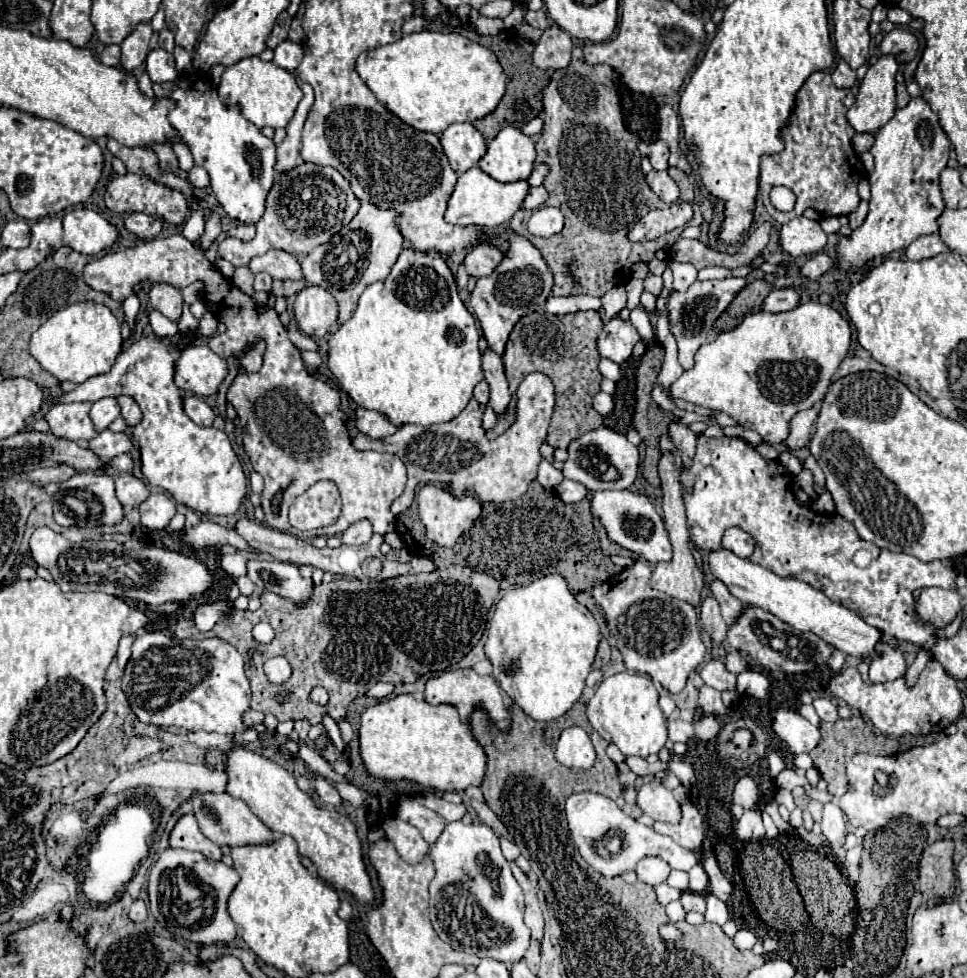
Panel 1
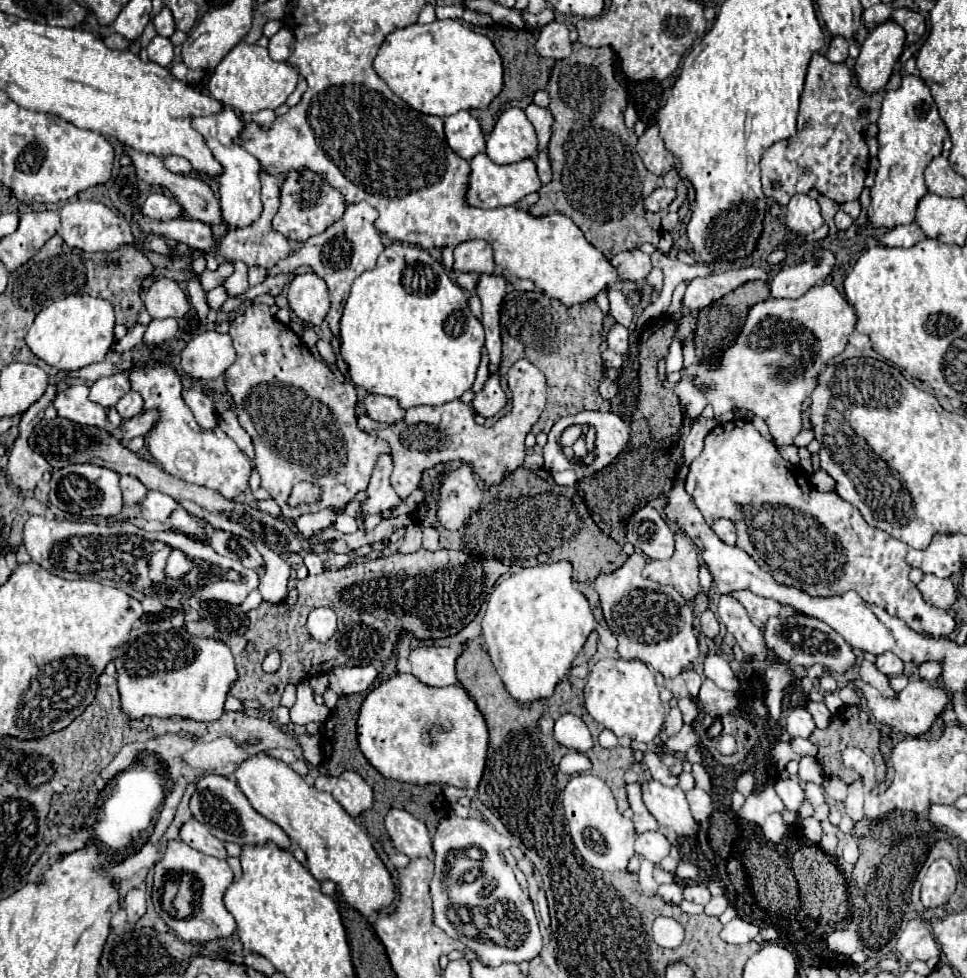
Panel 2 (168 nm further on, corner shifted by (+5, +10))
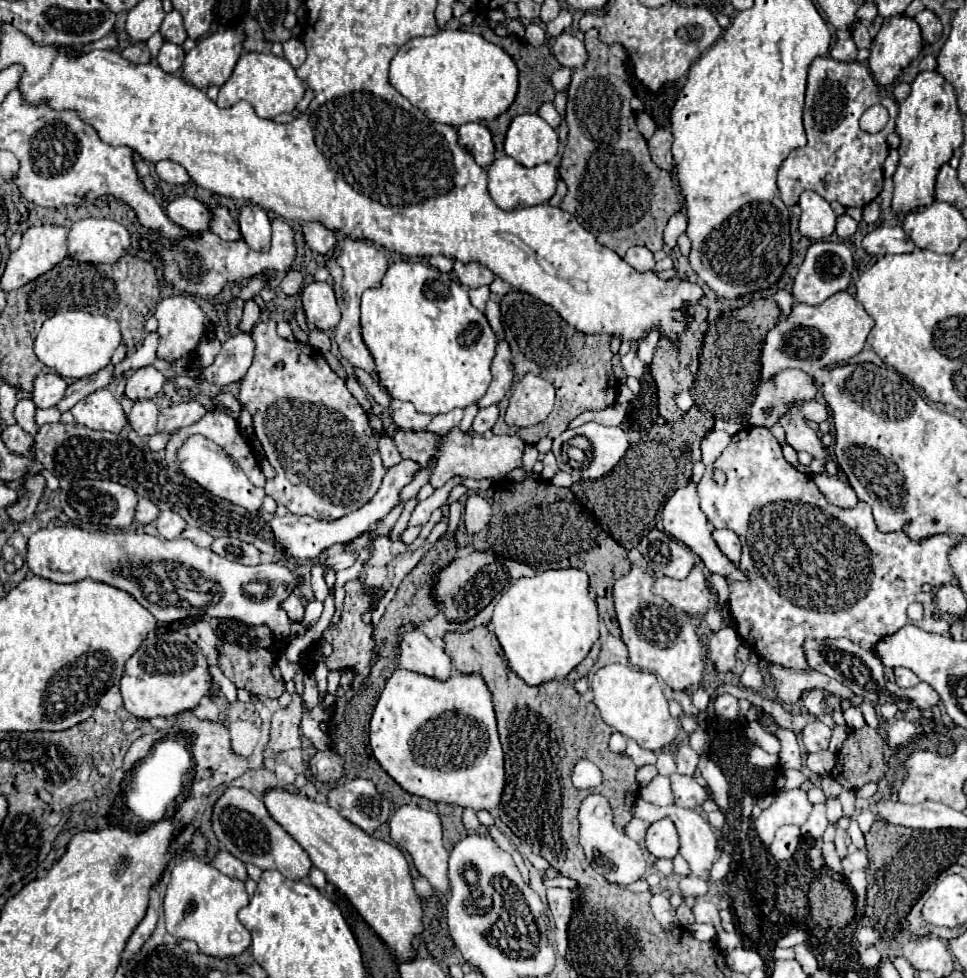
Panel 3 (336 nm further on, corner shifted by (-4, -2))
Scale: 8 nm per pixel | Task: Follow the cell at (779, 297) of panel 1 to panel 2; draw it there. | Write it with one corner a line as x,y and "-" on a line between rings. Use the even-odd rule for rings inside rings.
815,247
813,255
809,255
803,263
781,269
779,275
773,277
771,297
781,299
799,299
805,295
813,285
825,281
835,267
835,255
827,247

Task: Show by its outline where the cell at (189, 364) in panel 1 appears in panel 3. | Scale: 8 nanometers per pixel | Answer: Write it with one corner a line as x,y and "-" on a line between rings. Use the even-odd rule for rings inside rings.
238,333
222,345
214,363
202,369
202,377
204,381
214,385
236,383
250,369
252,357
254,357
252,337
248,333

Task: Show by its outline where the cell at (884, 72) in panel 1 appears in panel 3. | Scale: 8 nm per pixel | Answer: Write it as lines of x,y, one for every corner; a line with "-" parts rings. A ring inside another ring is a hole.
898,15
884,19
872,49
870,49
870,71
878,85
892,85
904,67
918,57
922,49
920,27
914,19

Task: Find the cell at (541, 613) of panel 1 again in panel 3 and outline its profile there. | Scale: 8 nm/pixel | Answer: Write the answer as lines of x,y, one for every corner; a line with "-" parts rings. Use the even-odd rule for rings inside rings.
580,569
544,571
536,577
522,577
504,587
502,597
492,615
494,635
506,655
508,665
524,683
538,687
552,679
566,679
566,675
584,661
592,645
598,641
598,611
596,603
588,597
588,575

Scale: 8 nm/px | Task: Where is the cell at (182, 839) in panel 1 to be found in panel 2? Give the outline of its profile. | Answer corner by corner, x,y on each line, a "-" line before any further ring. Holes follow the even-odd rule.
191,819
191,821
187,821
183,825
181,841
185,841
189,847
193,847
193,849
197,849
197,851
201,851
205,855
227,859
227,851
223,847
223,841
213,837
197,819

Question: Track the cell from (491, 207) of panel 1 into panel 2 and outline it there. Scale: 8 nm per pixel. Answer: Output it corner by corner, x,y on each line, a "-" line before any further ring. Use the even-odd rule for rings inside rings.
479,153
471,159
469,165
471,165
471,183
469,183
469,191
467,191
467,201
473,207
495,209
495,207
503,207
503,205
515,205
525,195
539,191
543,185
537,175
535,163
531,159
523,159
519,163
509,163
509,165
497,165
485,153

